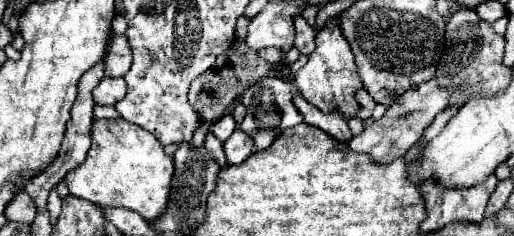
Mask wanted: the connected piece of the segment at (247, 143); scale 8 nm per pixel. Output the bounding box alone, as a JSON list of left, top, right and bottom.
[224,129,254,165]

